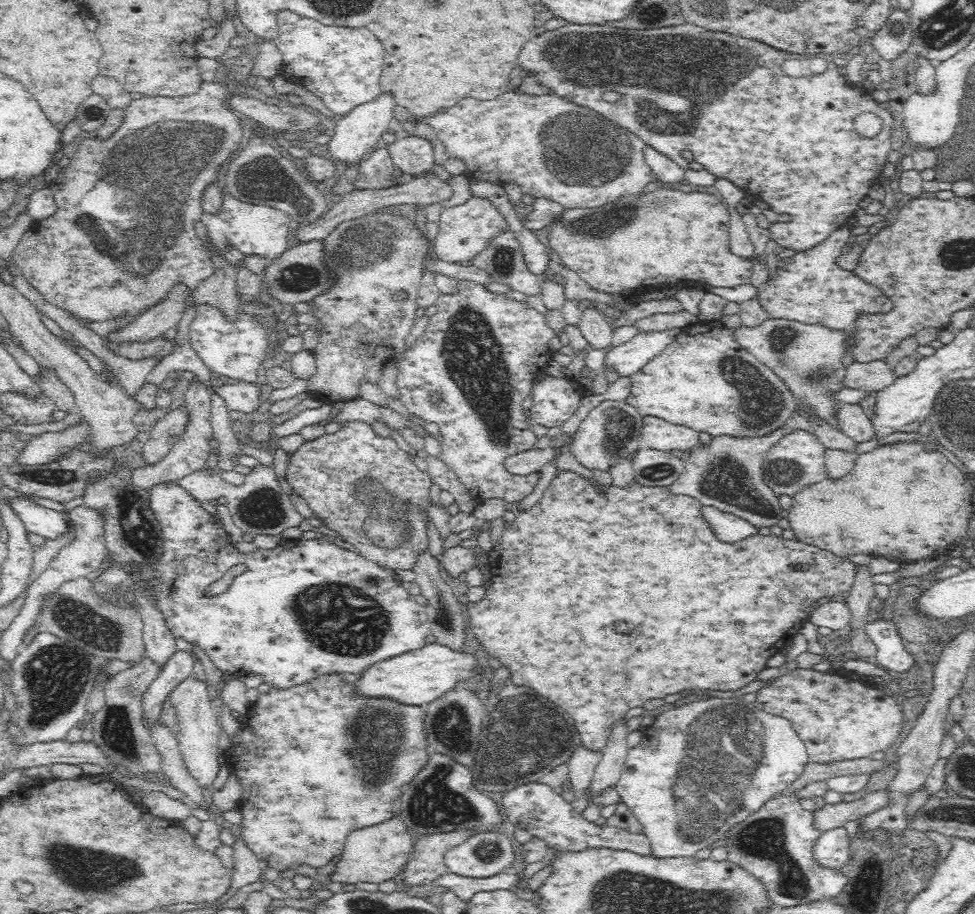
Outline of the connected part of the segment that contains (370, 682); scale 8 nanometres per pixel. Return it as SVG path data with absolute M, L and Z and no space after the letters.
M436 642L368 666L358 680L358 690L371 697L389 695L390 698L398 698L398 702L425 706L444 692L452 690L458 682L470 680L479 666L478 656L472 656L467 651L452 650L449 646Z

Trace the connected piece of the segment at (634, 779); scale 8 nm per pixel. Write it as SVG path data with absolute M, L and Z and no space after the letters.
M696 698L692 702L677 704L676 708L671 706L672 710L658 712L656 722L652 726L644 727L646 730L642 730L641 741L636 746L629 746L629 750L626 750L626 758L622 758L622 772L620 772L619 780L614 787L616 787L620 800L626 804L626 808L630 808L632 816L636 816L636 820L642 824L645 835L652 844L651 848L654 850L654 854L658 854L658 858L666 858L666 856L694 857L697 850L704 848L704 844L702 844L704 838L706 838L706 846L718 842L720 834L726 832L730 826L734 826L736 822L740 822L751 815L754 810L758 810L767 799L781 795L800 777L805 765L810 762L804 743L787 718L755 708L753 704L746 706L744 714L738 714L738 706L742 706L742 702L734 702L734 698Z

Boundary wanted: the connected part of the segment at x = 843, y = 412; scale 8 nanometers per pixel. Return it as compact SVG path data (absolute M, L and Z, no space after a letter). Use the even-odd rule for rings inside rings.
M840 404L836 408L838 428L850 437L854 444L870 441L876 436L876 430L870 415L864 412L860 404Z

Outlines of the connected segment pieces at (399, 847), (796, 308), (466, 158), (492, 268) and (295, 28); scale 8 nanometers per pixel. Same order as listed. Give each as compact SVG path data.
M398 812L386 819L386 822L372 823L370 826L351 830L346 836L341 854L334 861L336 870L327 880L345 884L348 887L359 883L377 884L378 886L391 881L396 883L400 876L400 868L408 860L408 854L412 850L415 839L415 835L409 834L409 830Z
M846 226L834 230L828 238L808 250L788 253L785 258L775 263L771 280L757 290L755 298L762 309L772 318L789 318L798 322L822 322L835 329L849 330L851 346L855 338L854 315L860 311L886 312L890 302L874 286L866 284L854 273L842 269L837 257L851 238L851 231Z
M520 90L507 91L486 100L462 98L452 108L442 108L428 114L428 118L419 118L434 128L448 156L466 164L468 180L501 186L512 182L518 184L524 194L550 199L564 208L597 209L614 199L643 193L651 182L657 182L645 164L643 152L648 146L646 142L613 119L554 94L530 97Z
M509 229L495 236L482 252L466 264L480 268L492 280L526 296L540 293L542 279L528 269L521 245Z
M286 10L277 11L277 26L279 34L273 42L282 55L281 70L276 84L278 88L282 82L298 85L304 91L310 92L312 98L318 98L318 102L324 102L326 108L341 116L352 106L368 102L380 94L382 44L366 27L327 26Z

